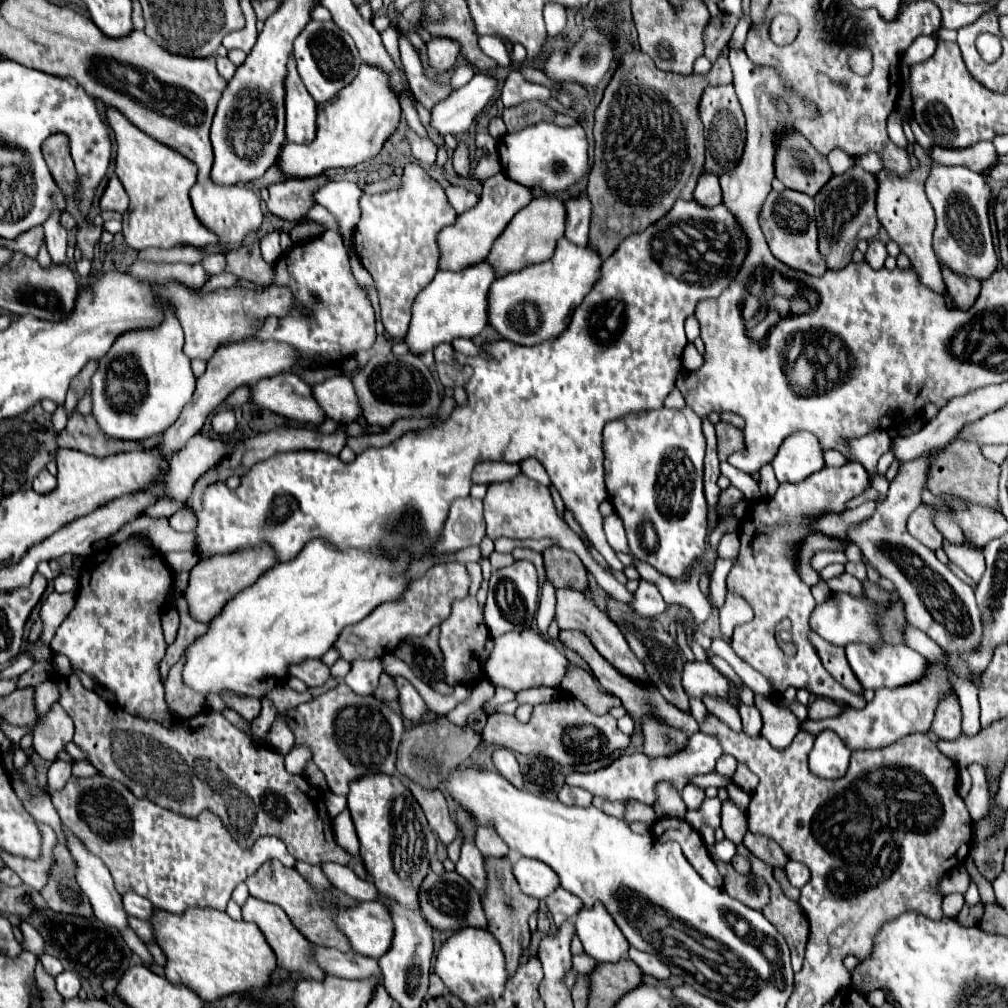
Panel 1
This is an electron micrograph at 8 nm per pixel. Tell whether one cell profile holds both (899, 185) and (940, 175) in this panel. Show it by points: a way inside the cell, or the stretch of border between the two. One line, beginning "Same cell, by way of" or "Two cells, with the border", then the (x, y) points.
Two cells, with the border (934, 164), (927, 178), (925, 190), (927, 198), (936, 214), (933, 248), (938, 258)

